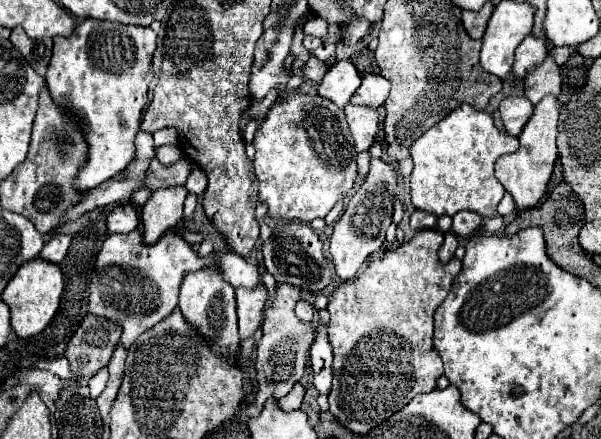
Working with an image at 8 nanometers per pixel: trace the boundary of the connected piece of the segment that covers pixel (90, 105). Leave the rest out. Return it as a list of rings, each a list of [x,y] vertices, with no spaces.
[[[84,20],[74,32],[66,38],[54,38],[54,52],[46,72],[46,84],[56,104],[64,106],[66,110],[74,112],[84,128],[88,140],[88,162],[78,172],[74,186],[82,192],[96,188],[98,184],[118,176],[118,172],[126,170],[126,164],[134,158],[134,138],[140,132],[142,112],[148,104],[148,86],[154,78],[152,72],[152,56],[156,50],[156,34],[152,28],[142,26],[126,26],[118,22],[102,22],[102,20]]]

